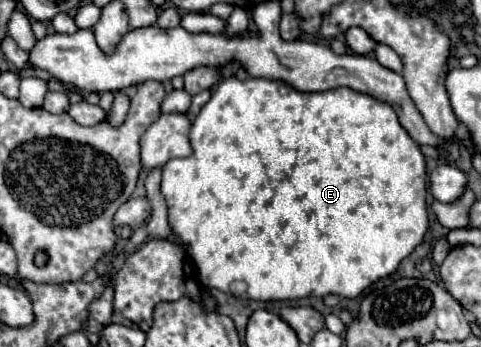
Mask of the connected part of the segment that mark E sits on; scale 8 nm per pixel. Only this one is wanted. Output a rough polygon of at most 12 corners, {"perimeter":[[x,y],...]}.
{"perimeter":[[219,83],[163,167],[205,287],[355,299],[425,159],[339,87]]}

